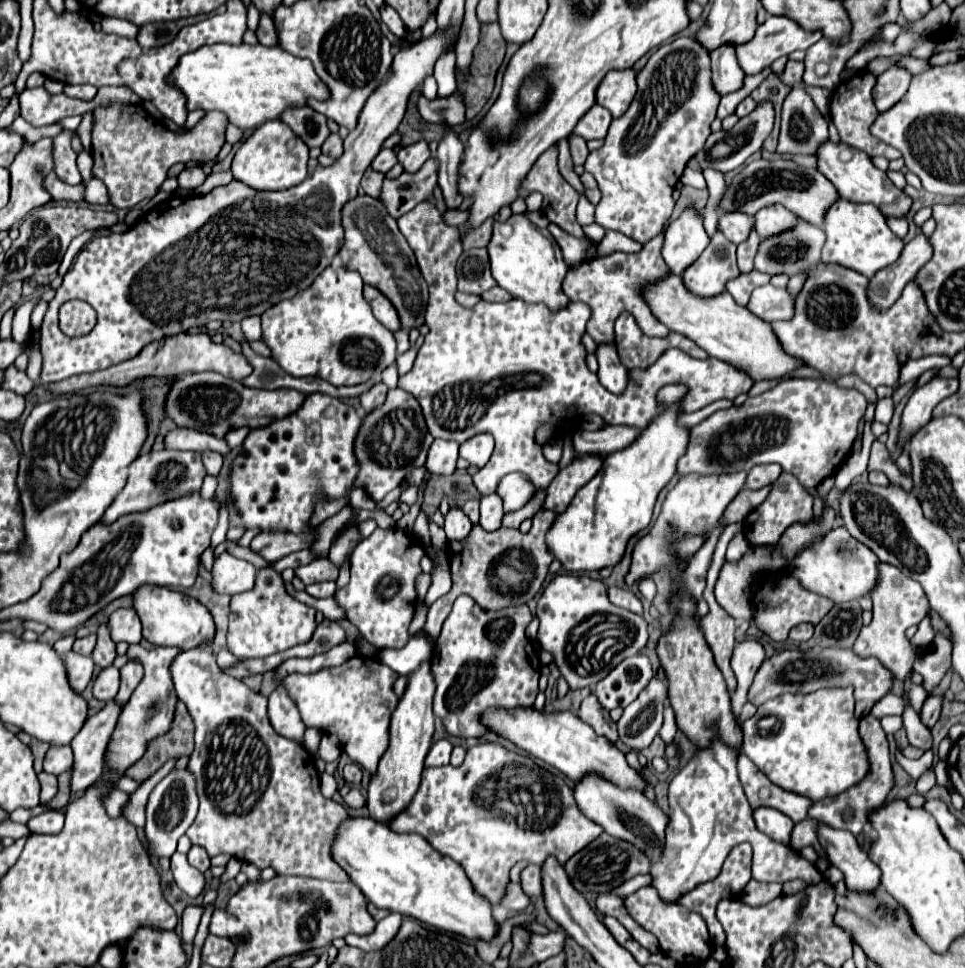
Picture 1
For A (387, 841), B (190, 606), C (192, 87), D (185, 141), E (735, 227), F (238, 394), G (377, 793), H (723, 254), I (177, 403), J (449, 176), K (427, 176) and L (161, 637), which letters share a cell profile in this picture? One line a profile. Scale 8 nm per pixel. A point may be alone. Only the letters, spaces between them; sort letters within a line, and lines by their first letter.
A
B L
C
D
E
F I
G
H
J
K

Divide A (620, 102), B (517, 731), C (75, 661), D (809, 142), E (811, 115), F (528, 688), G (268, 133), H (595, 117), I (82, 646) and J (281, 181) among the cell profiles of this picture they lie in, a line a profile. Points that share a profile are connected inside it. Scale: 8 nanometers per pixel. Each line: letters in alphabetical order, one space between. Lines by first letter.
A
B
C
D E
F
G J
H
I

